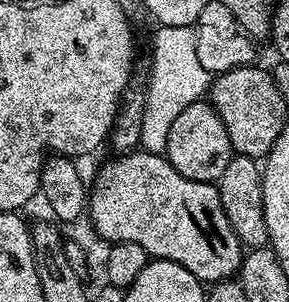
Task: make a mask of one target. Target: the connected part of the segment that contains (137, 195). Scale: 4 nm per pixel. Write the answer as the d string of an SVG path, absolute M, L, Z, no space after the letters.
M145 150L130 152L119 160L110 160L98 172L94 180L94 189L88 192L88 220L110 244L136 242L144 246L151 257L159 260L175 260L182 264L198 280L217 282L231 279L242 267L244 245L235 232L223 231L222 244L210 237L214 224L222 224L224 213L218 197L218 189L213 183L204 180L189 180L172 167L165 155Z

